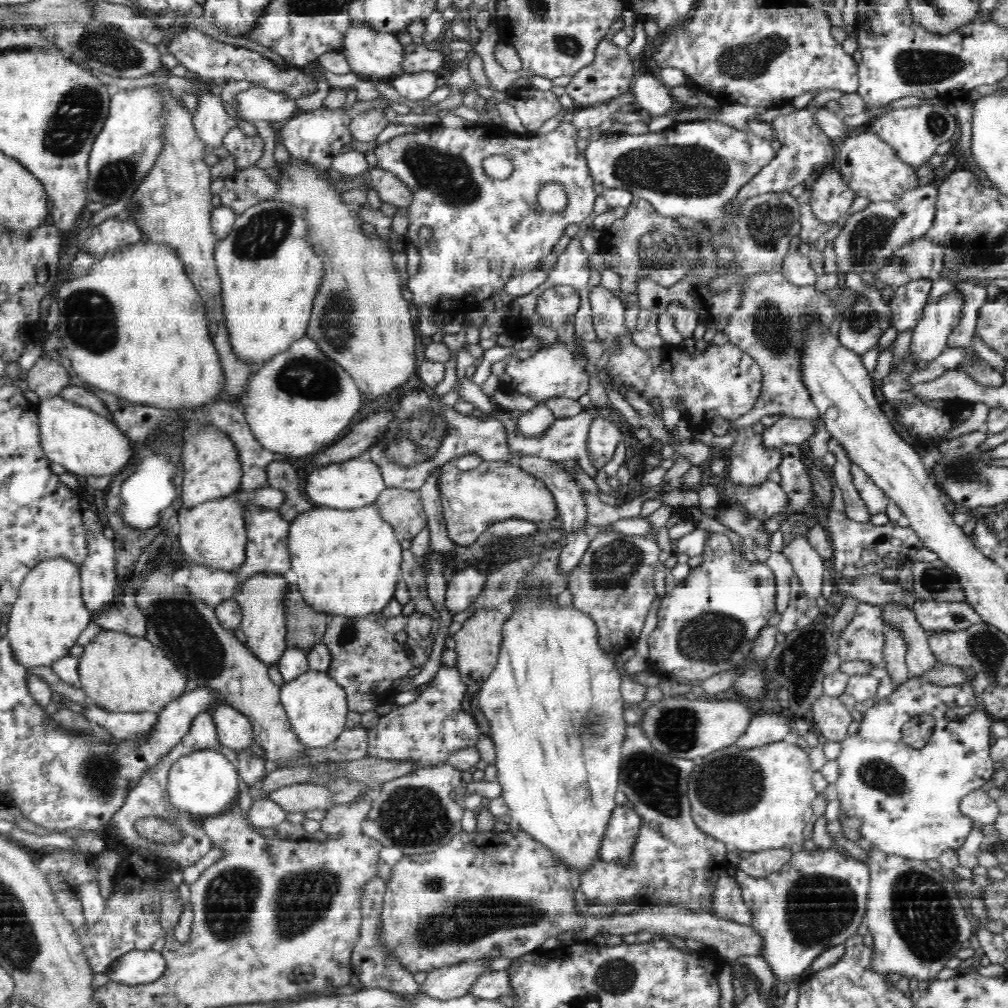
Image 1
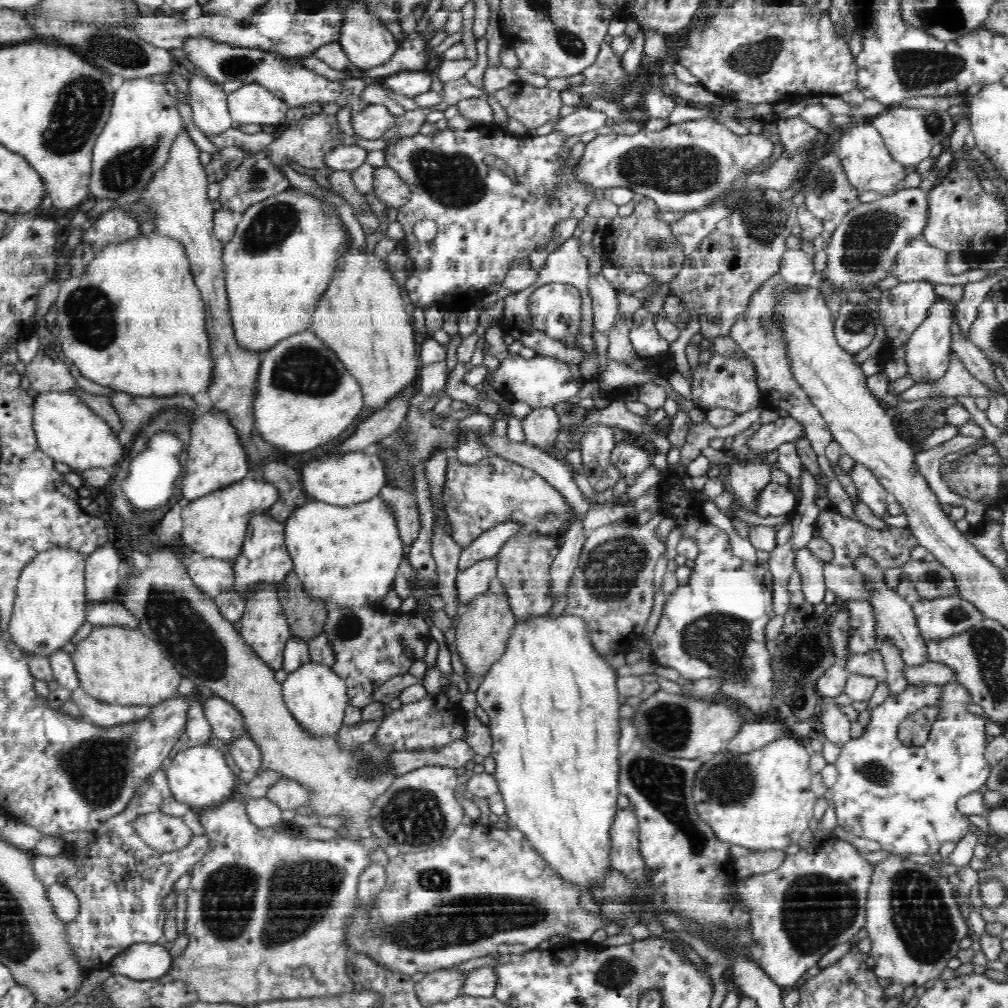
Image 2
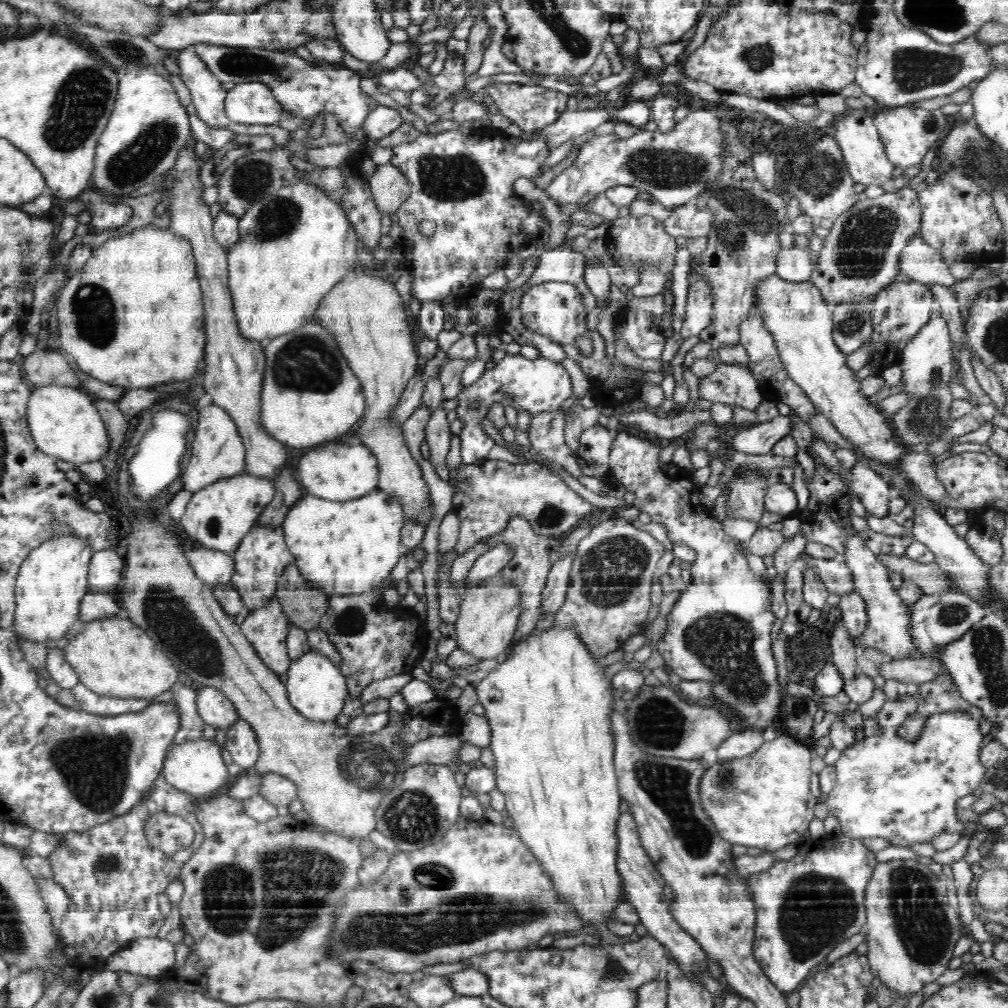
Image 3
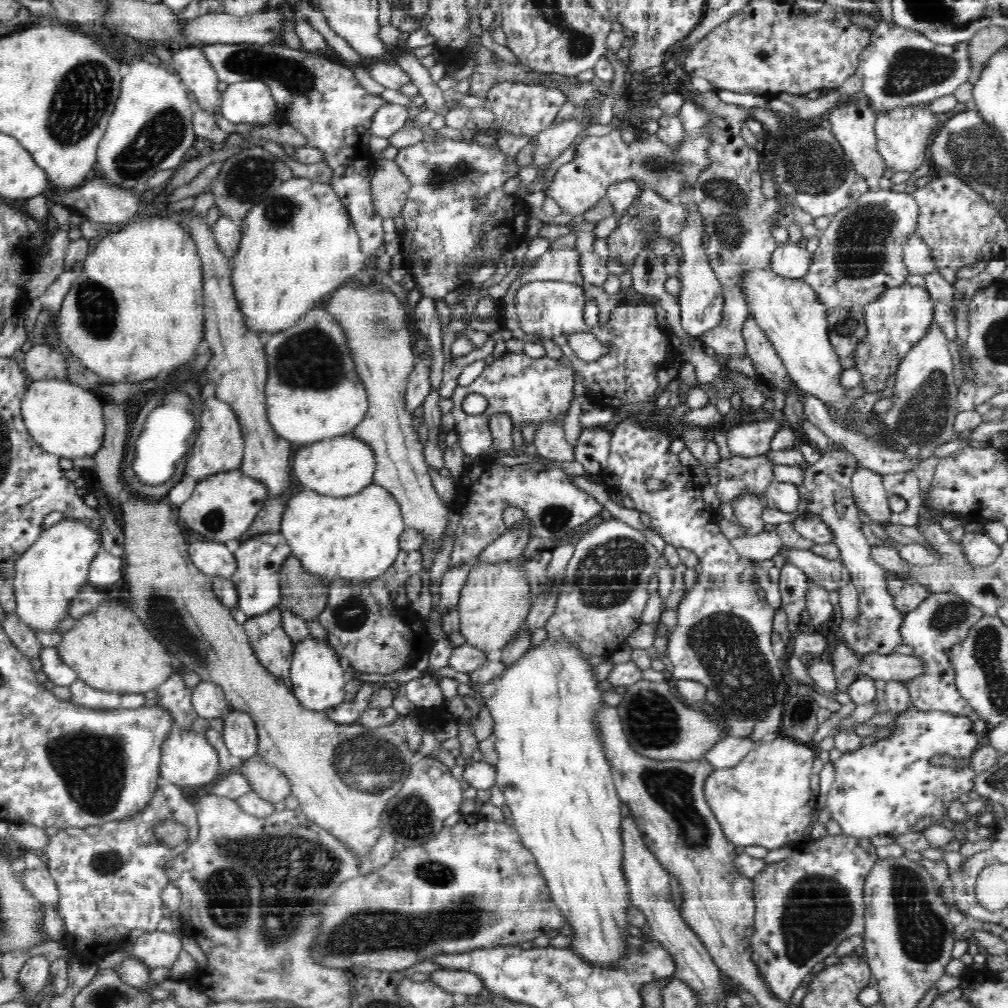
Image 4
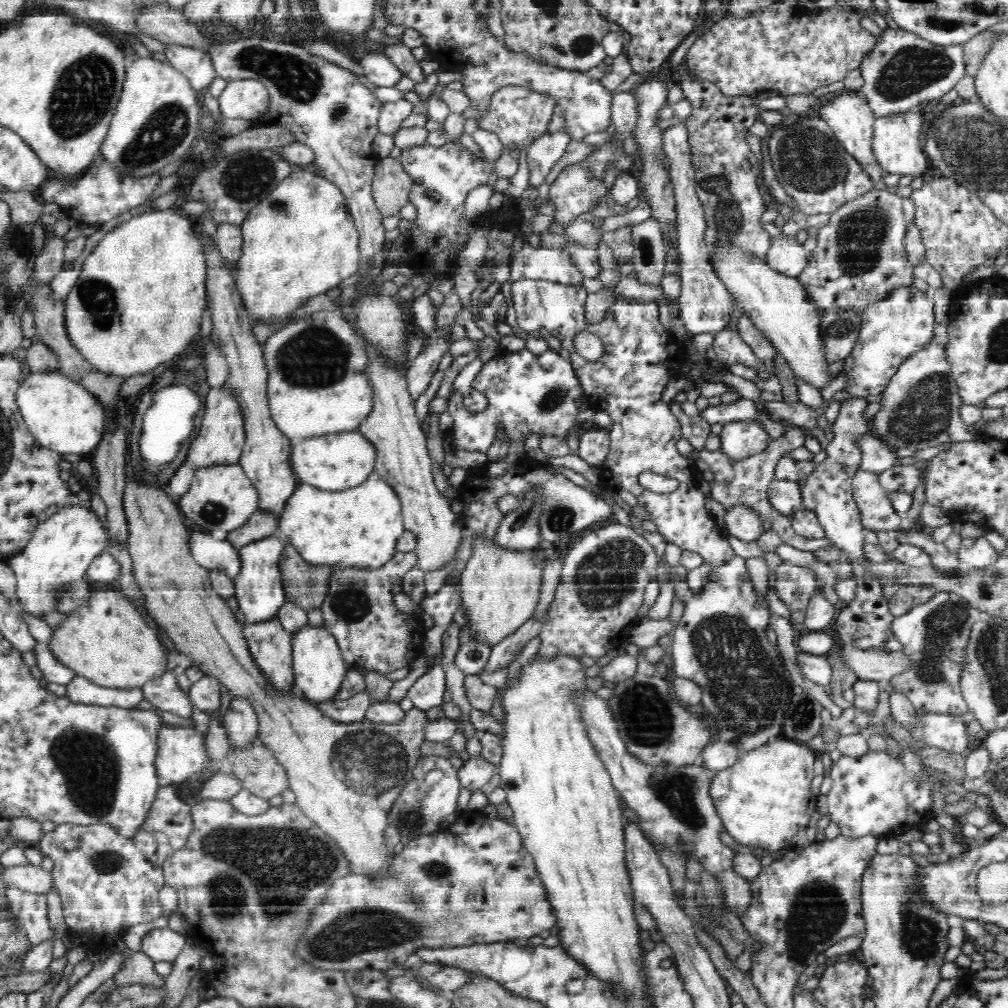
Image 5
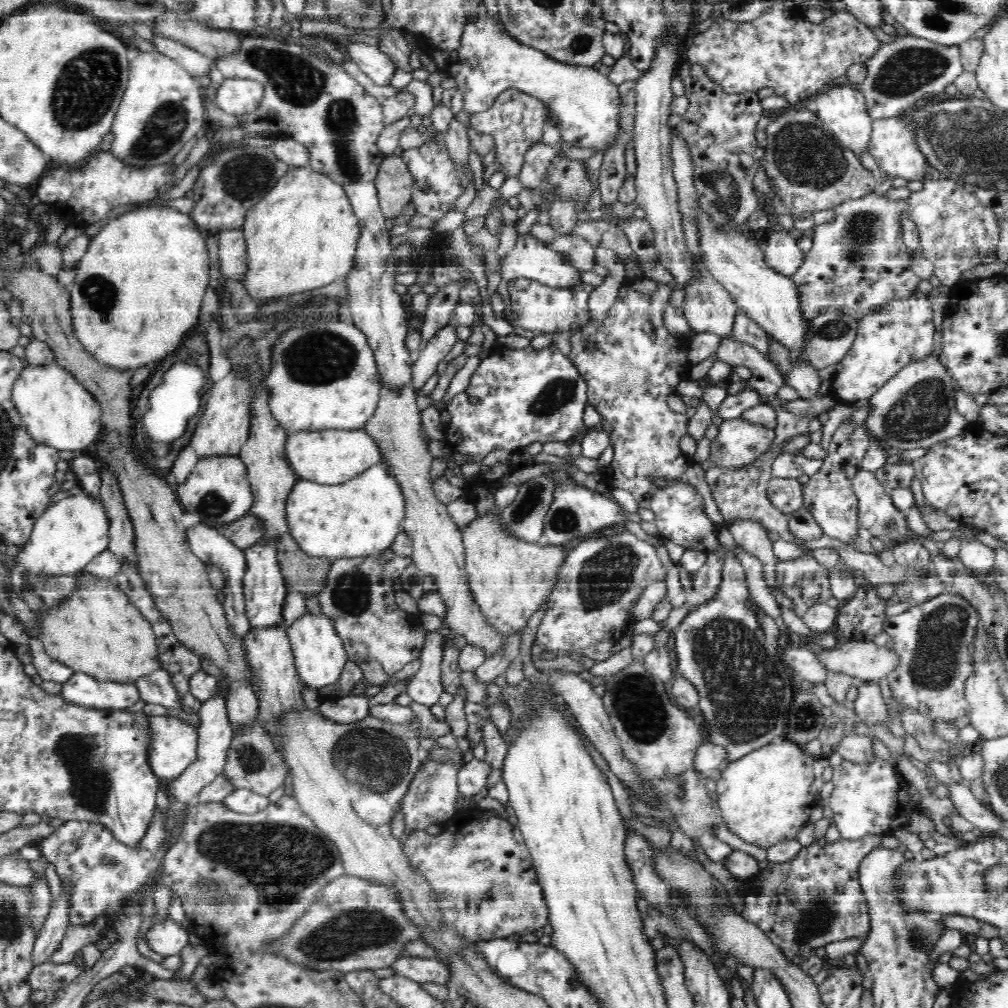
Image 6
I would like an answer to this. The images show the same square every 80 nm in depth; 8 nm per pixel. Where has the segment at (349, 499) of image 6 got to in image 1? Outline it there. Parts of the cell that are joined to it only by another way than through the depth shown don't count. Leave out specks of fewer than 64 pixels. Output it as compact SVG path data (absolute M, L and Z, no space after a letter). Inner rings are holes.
M377 502L364 504L360 508L332 508L314 504L310 510L302 510L288 524L287 550L291 557L292 574L297 577L298 588L308 604L322 612L356 614L372 612L380 615L382 609L394 597L394 591L402 563L402 546L395 528L384 520Z

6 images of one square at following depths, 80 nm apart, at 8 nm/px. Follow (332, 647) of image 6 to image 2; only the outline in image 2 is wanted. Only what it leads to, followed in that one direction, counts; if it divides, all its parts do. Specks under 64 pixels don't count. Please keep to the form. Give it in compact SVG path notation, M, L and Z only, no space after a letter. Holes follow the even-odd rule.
M310 659L302 661L297 668L287 674L283 682L283 697L288 708L295 717L307 728L315 732L337 732L344 718L344 709L349 704L346 681L331 666L313 662Z

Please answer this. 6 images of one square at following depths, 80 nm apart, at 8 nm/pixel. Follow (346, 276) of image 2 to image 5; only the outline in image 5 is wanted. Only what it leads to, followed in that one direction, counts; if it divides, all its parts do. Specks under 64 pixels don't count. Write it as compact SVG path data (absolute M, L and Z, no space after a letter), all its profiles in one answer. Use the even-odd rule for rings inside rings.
M368 344L368 351L370 351L371 357L369 372L371 372L371 381L374 383L374 406L371 416L368 416L364 424L360 424L358 430L368 437L368 440L371 440L377 448L375 469L396 489L401 500L404 530L412 533L416 539L416 546L413 550L413 554L417 558L416 567L425 574L436 572L436 570L444 570L452 562L456 562L458 550L460 550L463 542L463 532L457 527L458 520L450 509L450 501L440 497L438 489L434 485L434 476L432 475L434 461L427 447L426 434L423 432L420 422L418 422L417 399L408 390L406 376L398 373L396 369L382 367L384 361L370 347L370 344Z

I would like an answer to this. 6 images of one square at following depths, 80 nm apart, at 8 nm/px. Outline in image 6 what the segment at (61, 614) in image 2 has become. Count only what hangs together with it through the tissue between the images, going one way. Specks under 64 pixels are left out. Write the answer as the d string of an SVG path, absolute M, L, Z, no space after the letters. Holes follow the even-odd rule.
M84 488L63 493L58 502L51 501L36 519L28 540L22 544L17 564L27 572L81 574L88 563L109 548L110 523L102 496L95 498Z

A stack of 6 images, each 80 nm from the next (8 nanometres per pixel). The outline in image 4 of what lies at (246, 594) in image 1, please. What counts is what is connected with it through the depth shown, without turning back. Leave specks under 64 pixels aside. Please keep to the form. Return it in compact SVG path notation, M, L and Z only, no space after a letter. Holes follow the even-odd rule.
M280 607L268 615L248 619L244 630L252 652L260 666L276 681L283 682L291 673L291 660L295 644L284 630Z

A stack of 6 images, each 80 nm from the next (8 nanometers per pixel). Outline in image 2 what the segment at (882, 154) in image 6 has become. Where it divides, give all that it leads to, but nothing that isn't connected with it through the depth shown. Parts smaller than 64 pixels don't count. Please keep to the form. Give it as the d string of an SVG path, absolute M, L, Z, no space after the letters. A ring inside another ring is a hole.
M892 107L872 116L872 123L881 134L888 154L902 167L917 166L930 156L930 150L938 143L947 142L956 118L945 110L926 110L908 107Z

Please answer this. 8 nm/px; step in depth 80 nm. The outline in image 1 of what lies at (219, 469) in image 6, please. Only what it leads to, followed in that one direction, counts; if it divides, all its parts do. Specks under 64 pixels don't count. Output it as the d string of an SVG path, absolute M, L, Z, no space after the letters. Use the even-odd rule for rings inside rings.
M266 484L258 488L236 488L224 496L216 496L204 500L188 510L180 510L180 546L186 558L192 558L196 563L207 564L212 568L225 568L234 571L244 563L244 548L247 542L247 508L260 507L263 511L276 509L284 502L284 493Z

